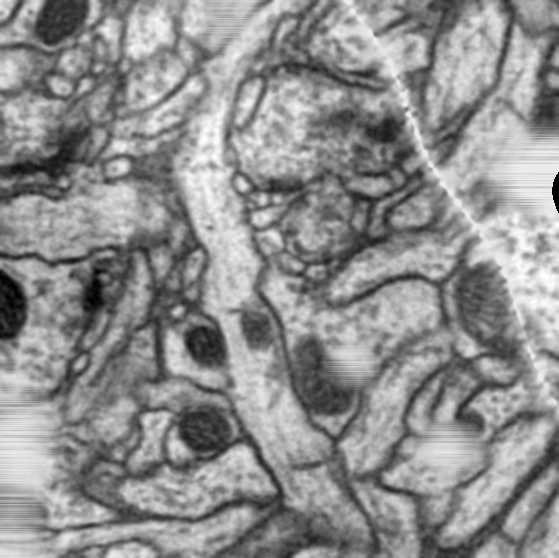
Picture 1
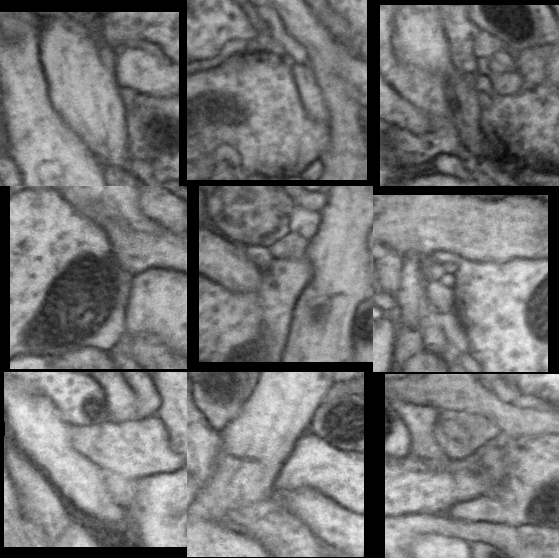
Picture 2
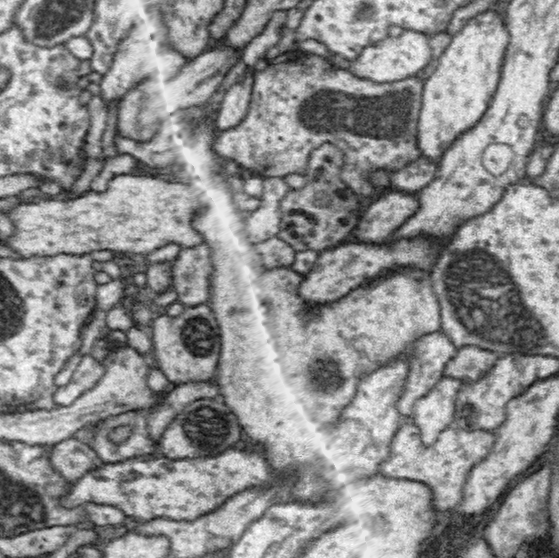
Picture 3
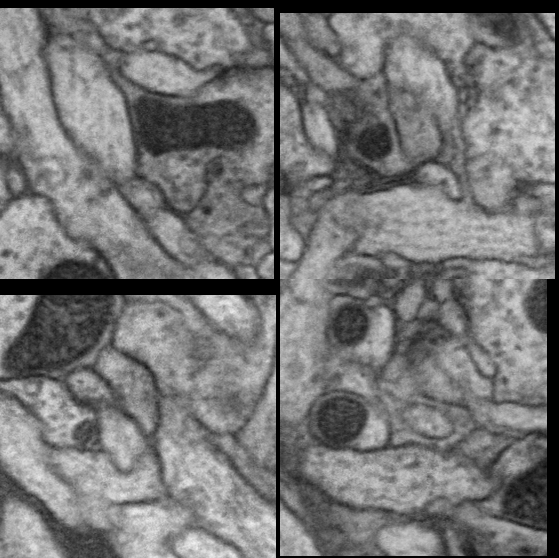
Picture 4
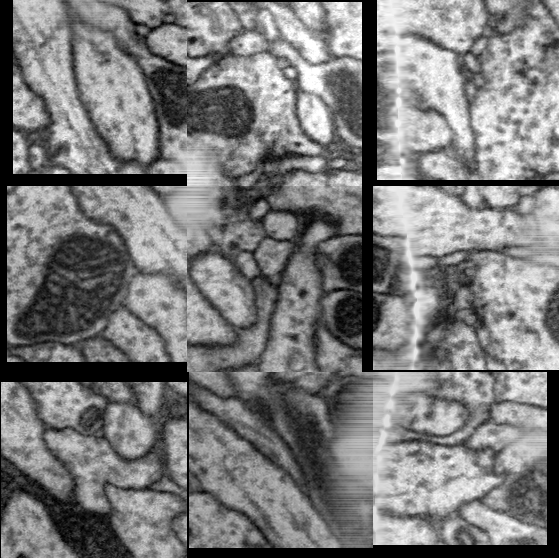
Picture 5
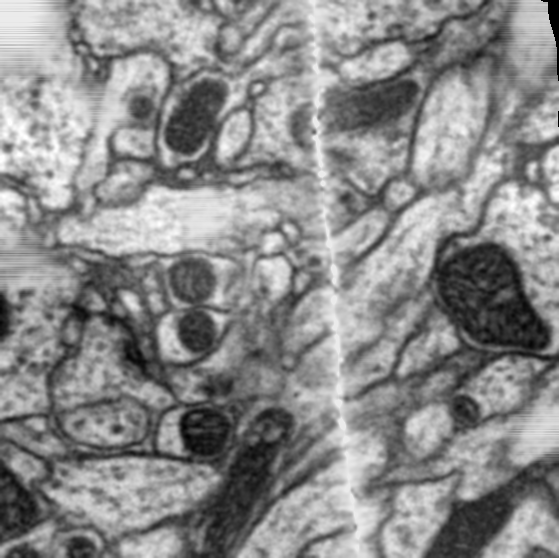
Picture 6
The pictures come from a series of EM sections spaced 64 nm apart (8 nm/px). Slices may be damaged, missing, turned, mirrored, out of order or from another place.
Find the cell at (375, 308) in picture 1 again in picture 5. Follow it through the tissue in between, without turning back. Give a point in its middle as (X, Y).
(164, 306)

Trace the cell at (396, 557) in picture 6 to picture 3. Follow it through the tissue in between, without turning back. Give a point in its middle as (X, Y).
(407, 504)

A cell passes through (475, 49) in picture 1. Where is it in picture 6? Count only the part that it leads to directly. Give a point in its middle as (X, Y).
(453, 121)

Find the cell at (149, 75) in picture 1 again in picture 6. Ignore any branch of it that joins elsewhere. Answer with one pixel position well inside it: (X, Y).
(128, 143)

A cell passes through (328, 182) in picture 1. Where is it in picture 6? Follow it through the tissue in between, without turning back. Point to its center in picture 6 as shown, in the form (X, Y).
(338, 203)

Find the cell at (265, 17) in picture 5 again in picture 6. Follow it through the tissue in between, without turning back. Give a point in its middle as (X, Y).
(288, 36)

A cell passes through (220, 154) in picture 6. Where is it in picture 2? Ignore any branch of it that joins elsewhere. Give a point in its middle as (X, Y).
(309, 93)

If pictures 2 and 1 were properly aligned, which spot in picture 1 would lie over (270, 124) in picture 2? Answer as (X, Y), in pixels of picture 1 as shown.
(285, 137)

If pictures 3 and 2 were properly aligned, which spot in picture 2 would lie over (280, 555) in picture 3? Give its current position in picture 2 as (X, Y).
(272, 548)

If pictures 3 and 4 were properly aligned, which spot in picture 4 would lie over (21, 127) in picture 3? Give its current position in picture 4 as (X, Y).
(536, 133)

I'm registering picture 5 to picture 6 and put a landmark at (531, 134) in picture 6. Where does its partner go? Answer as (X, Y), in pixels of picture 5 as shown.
(39, 121)

